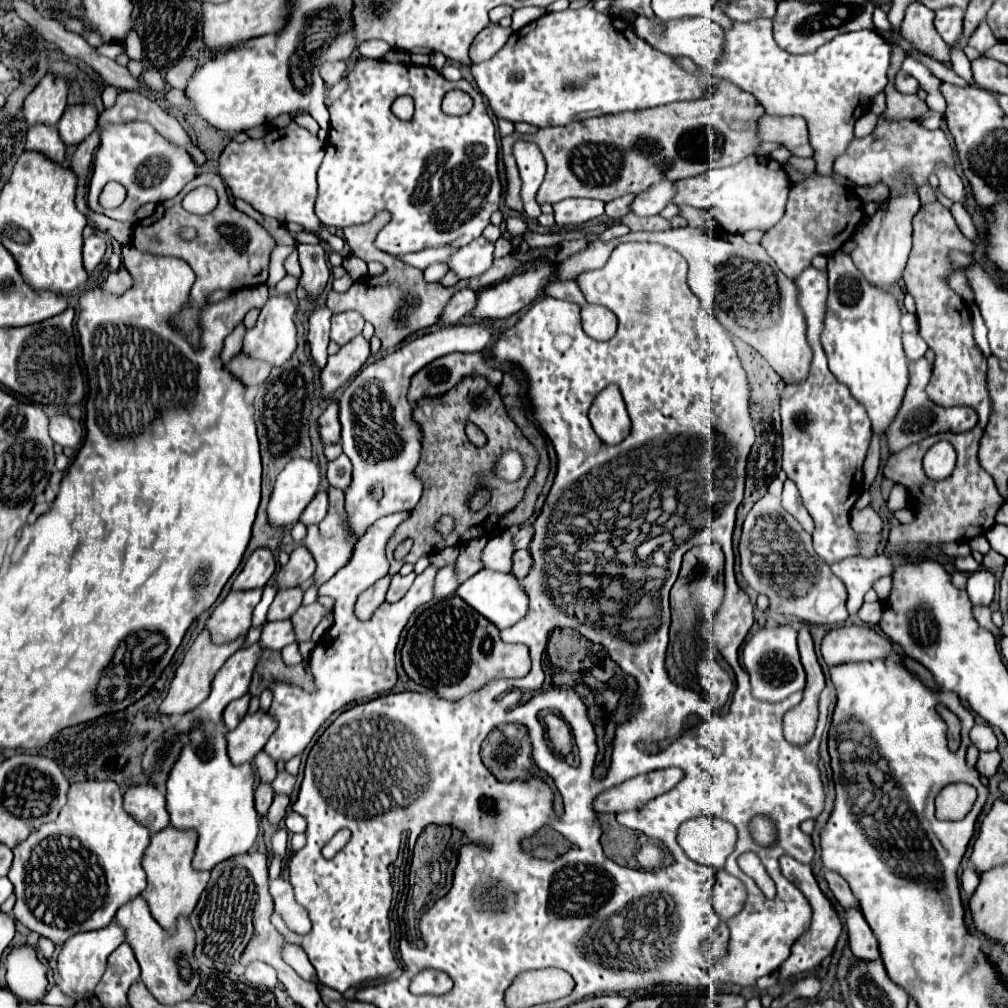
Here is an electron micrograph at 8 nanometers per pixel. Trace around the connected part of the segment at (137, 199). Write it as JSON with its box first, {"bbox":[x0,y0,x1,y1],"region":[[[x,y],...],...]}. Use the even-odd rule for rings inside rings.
{"bbox":[87,121,197,225],"region":[[[147,121],[109,123],[101,131],[101,143],[95,151],[87,203],[95,213],[103,213],[111,219],[127,221],[133,225],[137,207],[145,203],[163,203],[167,199],[173,199],[193,177],[197,177],[197,165],[193,163],[185,147],[173,145],[169,139],[159,135]],[[109,181],[117,181],[127,189],[127,199],[117,209],[103,209],[99,205],[99,195]]]}

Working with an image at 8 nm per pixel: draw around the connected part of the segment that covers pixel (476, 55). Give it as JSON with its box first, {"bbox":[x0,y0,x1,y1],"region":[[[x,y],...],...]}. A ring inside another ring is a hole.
{"bbox":[469,25,513,63],"region":[[[489,25],[485,27],[475,39],[469,49],[469,57],[473,63],[481,63],[485,59],[491,59],[511,37],[513,29],[511,27],[501,27],[501,25]]]}

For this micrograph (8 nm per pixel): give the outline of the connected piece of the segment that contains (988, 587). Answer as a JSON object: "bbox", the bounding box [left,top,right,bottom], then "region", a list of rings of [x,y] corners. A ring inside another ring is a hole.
{"bbox":[967,569,995,605],"region":[[[979,569],[969,575],[967,593],[973,605],[989,605],[995,595],[995,575],[987,569]]]}

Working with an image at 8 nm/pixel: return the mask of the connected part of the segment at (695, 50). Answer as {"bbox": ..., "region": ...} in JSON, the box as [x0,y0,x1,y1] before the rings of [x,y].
{"bbox":[633,17,725,69],"region":[[[639,17],[633,23],[633,27],[635,27],[635,33],[641,39],[645,39],[647,43],[651,43],[655,49],[659,49],[659,51],[663,51],[667,55],[691,57],[703,69],[717,67],[717,61],[721,61],[721,57],[723,57],[723,47],[721,45],[725,43],[725,31],[717,23],[713,23],[711,19],[693,17],[693,19],[681,19],[681,21],[667,21],[663,35],[651,33],[651,19],[647,19],[647,17]]]}

